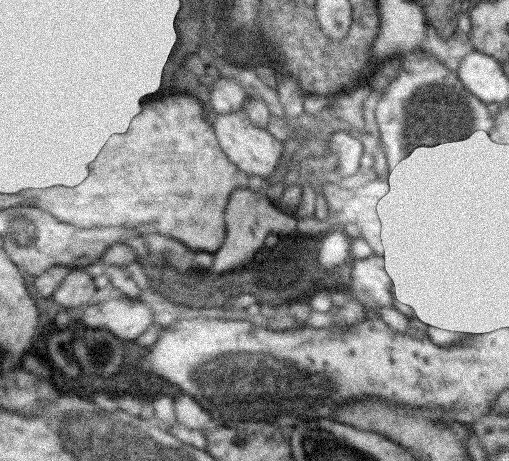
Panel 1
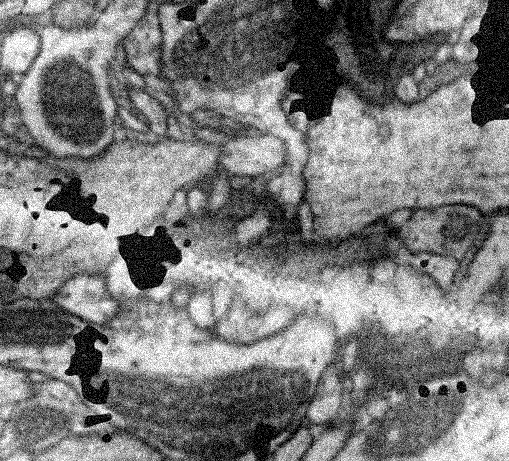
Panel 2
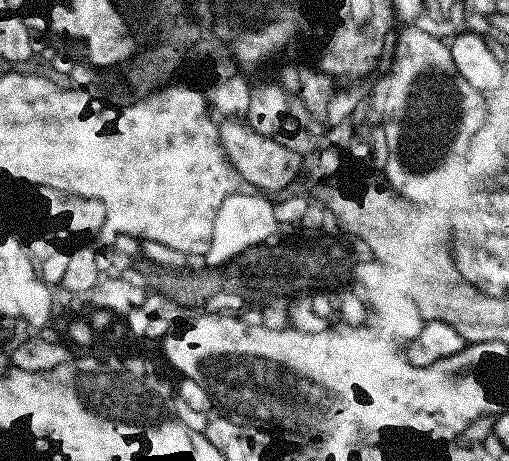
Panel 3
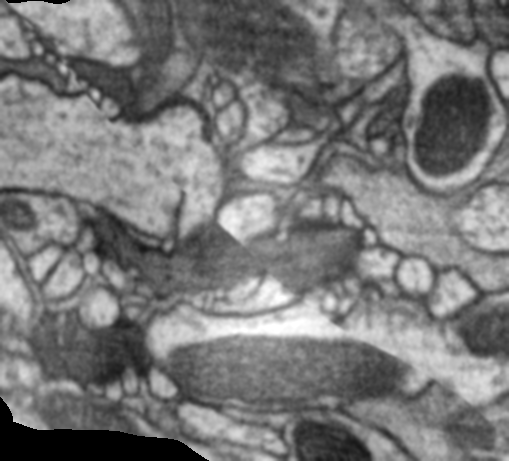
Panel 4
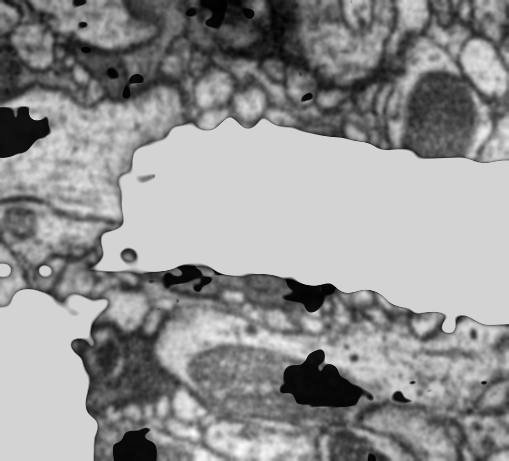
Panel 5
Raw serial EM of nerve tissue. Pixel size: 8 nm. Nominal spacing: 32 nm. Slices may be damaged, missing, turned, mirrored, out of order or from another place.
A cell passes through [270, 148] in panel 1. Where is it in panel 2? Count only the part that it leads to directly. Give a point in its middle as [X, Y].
[250, 155]

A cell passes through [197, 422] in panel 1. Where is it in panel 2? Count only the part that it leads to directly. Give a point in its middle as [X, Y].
[326, 405]

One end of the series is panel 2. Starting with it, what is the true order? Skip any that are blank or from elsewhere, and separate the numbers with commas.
2, 4, 3, 5, 1

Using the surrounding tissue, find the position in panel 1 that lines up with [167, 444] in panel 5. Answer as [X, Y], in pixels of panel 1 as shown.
[170, 445]

